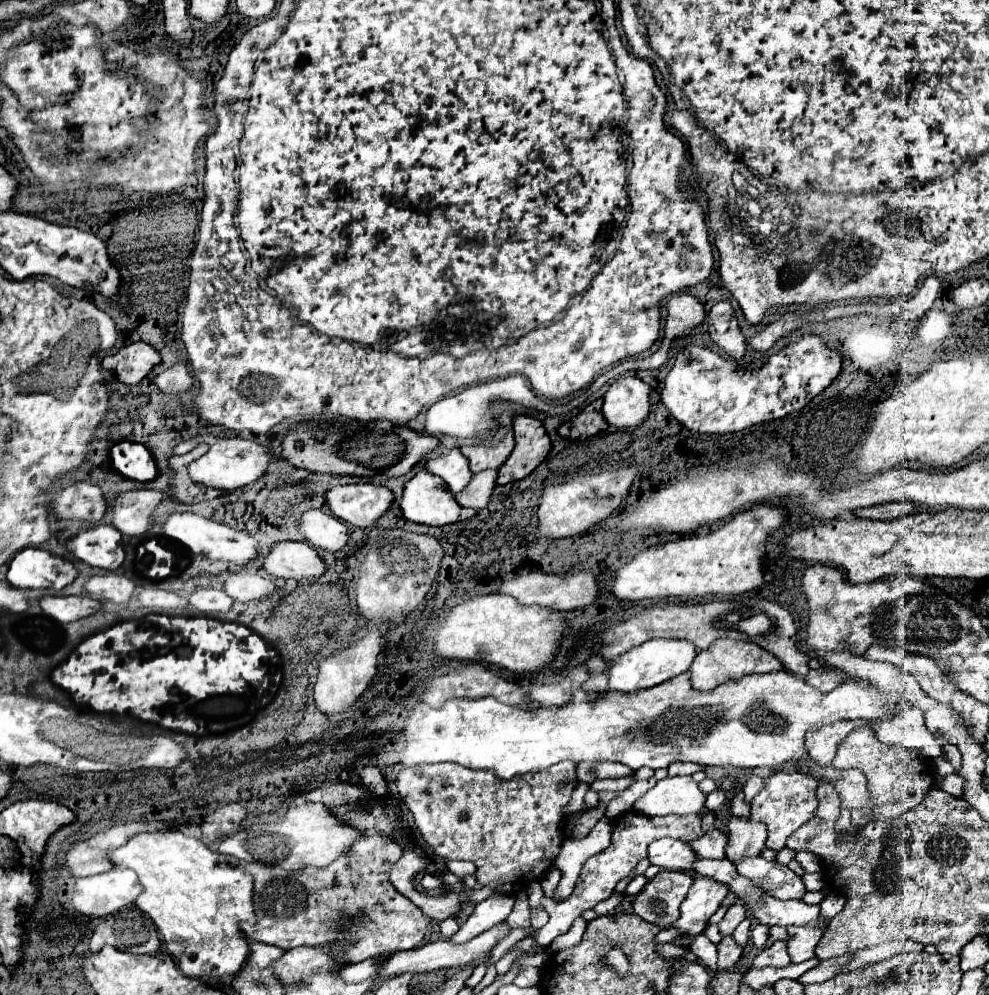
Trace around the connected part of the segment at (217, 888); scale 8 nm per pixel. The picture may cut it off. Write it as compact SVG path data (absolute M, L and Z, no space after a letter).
M155 831L155 833L139 833L133 835L123 847L107 851L109 861L121 869L133 869L139 875L139 883L143 885L143 893L135 899L135 905L147 913L157 925L159 933L165 939L167 951L177 959L181 971L189 977L217 977L225 975L225 979L233 979L237 971L241 971L245 957L249 953L247 939L239 931L239 921L255 923L255 913L251 905L253 883L251 875L243 871L243 861L231 855L219 855L211 851L203 841L195 837L187 837L181 831Z

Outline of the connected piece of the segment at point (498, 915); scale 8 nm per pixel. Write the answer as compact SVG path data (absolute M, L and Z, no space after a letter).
M491 895L489 899L481 901L475 907L473 915L451 937L453 943L469 941L469 939L477 937L479 933L487 931L489 927L493 927L493 923L499 923L501 919L507 919L507 915L513 909L513 903L515 903L515 897L511 897L511 895Z

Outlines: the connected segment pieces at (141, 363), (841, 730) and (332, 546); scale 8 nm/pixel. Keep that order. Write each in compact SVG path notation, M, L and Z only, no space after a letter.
M137 341L119 349L115 355L103 357L103 367L115 371L121 383L137 385L159 361L161 357L151 345Z
M835 721L835 723L829 723L829 725L823 725L821 729L813 729L807 733L805 737L805 747L807 747L807 753L809 757L819 763L821 767L825 765L831 765L833 757L835 757L835 749L837 745L857 727L863 727L863 725L869 725L869 721Z
M307 509L299 515L297 529L305 535L311 547L339 551L349 541L349 529L337 517L319 509Z

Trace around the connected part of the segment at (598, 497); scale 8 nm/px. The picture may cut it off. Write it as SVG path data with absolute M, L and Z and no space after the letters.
M627 463L627 465L621 465L619 469L589 473L567 483L545 487L537 509L539 533L549 539L563 539L563 537L585 533L589 527L609 517L623 503L633 479L637 477L637 471L639 471L637 465Z

